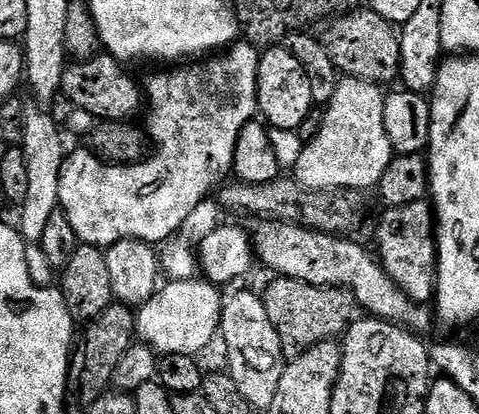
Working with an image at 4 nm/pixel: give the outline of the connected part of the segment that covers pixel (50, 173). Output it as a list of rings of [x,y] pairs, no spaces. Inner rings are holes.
[[[39,108],[28,109],[26,114],[25,132],[21,143],[25,152],[26,163],[28,165],[29,187],[28,195],[25,196],[21,207],[17,229],[28,243],[42,243],[45,236],[45,228],[49,225],[49,216],[60,209],[60,170],[63,167],[65,149],[61,140],[61,128],[47,114]]]

